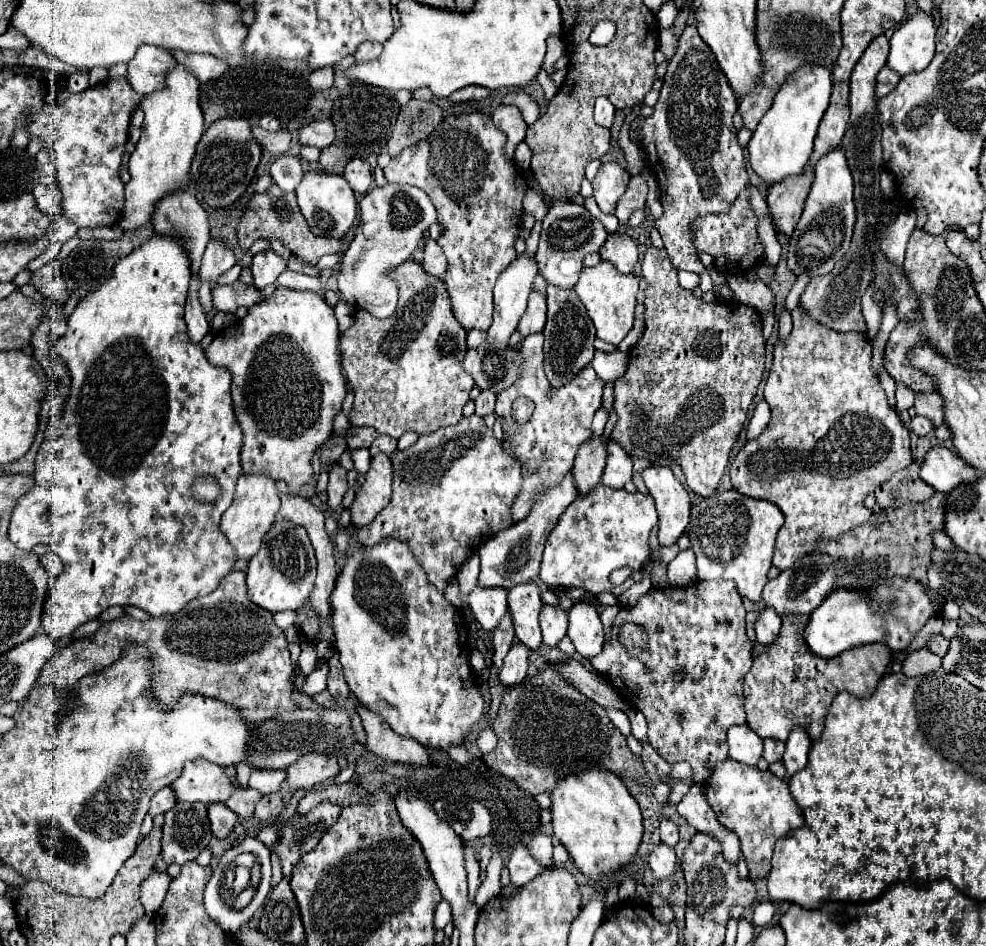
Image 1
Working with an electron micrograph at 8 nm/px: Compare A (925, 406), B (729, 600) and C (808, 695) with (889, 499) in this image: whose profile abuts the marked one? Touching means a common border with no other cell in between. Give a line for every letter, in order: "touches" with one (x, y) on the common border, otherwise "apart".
A: apart
B: apart
C: apart

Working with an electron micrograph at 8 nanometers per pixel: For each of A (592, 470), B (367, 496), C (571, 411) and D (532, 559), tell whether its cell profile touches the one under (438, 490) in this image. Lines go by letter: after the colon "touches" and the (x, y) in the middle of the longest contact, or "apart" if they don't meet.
A: apart
B: touches (387, 503)
C: touches (521, 479)
D: touches (493, 535)

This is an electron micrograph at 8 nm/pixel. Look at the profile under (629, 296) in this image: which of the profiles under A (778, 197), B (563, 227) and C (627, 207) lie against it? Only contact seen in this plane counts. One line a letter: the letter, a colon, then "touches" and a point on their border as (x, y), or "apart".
A: apart
B: touches (577, 277)
C: apart

